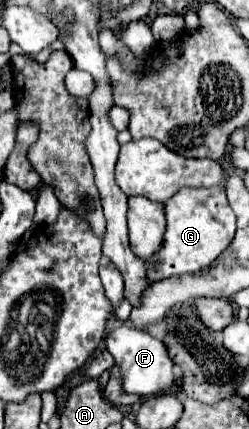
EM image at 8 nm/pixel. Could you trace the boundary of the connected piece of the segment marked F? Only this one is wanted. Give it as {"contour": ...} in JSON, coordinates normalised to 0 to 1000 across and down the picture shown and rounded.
{"contour":[[[498,755],[434,783],[426,811],[450,825],[458,848],[482,862],[490,900],[514,918],[554,918],[554,923],[586,928],[586,923],[618,923],[699,895],[699,844],[675,834],[659,797],[610,788],[586,769],[554,769],[554,765]]]}

